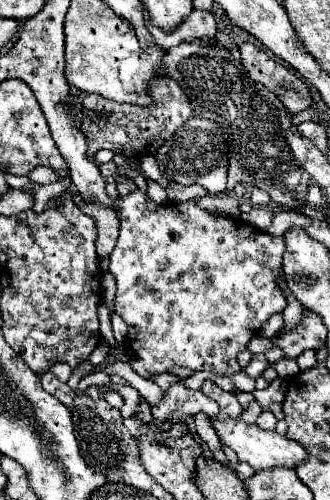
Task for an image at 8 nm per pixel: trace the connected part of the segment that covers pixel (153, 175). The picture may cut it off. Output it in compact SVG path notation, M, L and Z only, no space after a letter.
M152 154L142 156L140 170L142 170L142 174L144 174L144 178L146 178L146 180L158 182L158 184L160 184L160 186L164 186L164 188L170 184L170 180L160 172L160 168L158 168L158 164L156 164L156 158L154 158Z

